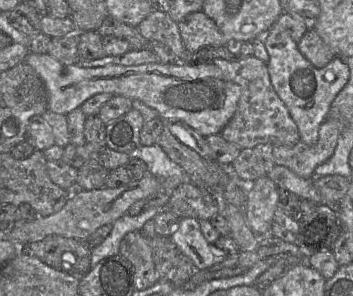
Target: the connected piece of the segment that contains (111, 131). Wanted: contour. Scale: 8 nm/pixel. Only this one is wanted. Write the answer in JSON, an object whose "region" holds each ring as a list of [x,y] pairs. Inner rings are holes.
{"region":[[[134,107],[106,124],[105,144],[112,150],[129,154],[140,145],[143,115]]]}

